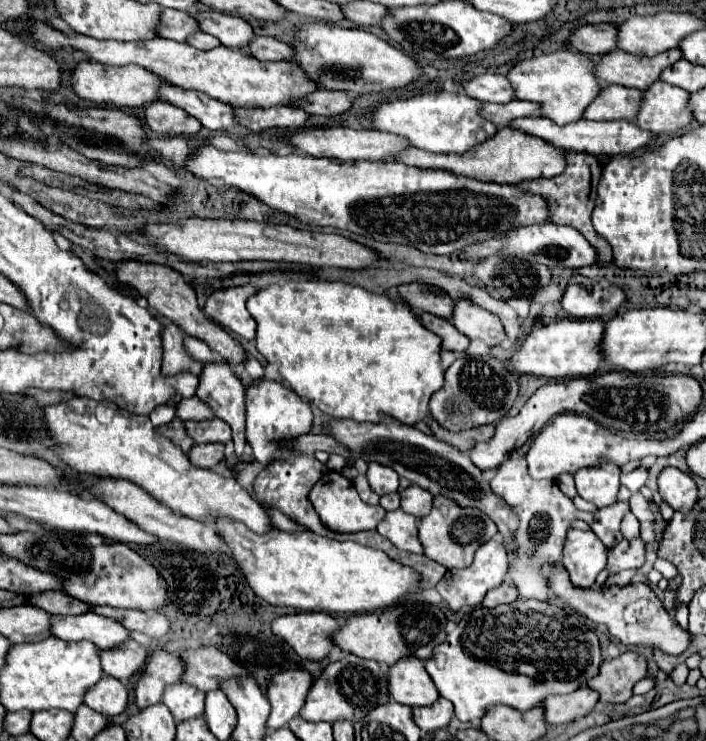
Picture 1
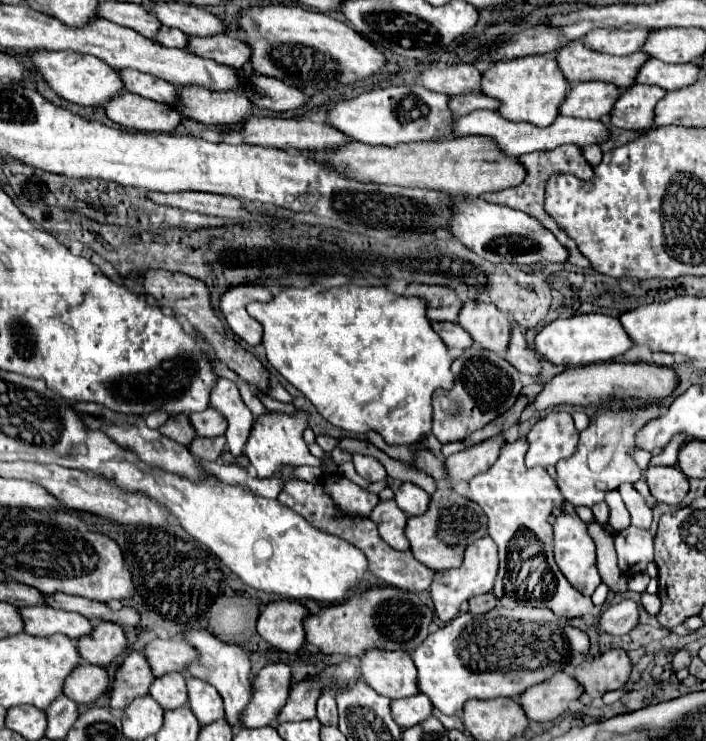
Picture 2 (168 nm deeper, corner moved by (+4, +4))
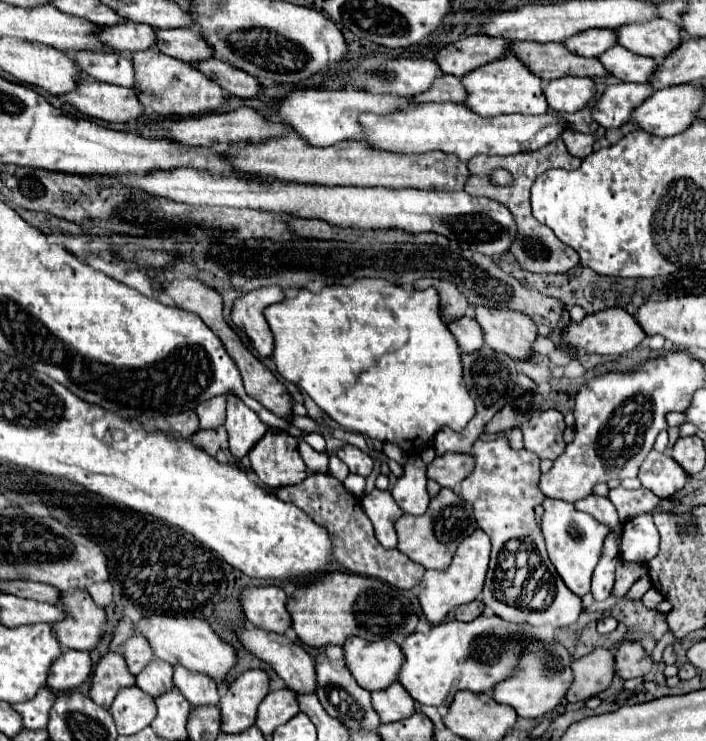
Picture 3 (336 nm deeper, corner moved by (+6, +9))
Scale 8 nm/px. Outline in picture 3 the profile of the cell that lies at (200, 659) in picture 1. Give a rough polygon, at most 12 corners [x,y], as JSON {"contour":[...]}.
{"contour":[[139,634],[121,644],[127,668],[135,676],[153,660]]}

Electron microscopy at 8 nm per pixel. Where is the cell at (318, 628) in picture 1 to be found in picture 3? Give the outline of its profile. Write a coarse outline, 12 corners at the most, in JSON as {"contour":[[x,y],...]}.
{"contour":[[251,586],[239,594],[245,618],[263,630],[291,628],[285,592]]}

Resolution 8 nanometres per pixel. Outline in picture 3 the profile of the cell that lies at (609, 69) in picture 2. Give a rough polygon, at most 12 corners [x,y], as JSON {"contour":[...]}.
{"contour":[[515,42],[509,54],[543,80],[607,76],[563,44]]}

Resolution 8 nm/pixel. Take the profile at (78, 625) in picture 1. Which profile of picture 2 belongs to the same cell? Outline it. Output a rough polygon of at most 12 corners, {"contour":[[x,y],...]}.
{"contour":[[49,605],[19,611],[25,633],[63,633],[77,641],[93,631],[79,613]]}

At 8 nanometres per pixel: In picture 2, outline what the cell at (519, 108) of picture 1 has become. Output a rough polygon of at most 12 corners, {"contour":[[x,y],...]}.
{"contour":[[481,93],[451,97],[455,115],[499,109],[499,101]]}

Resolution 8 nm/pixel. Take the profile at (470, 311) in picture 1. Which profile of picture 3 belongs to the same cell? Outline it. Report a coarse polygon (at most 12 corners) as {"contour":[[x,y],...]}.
{"contour":[[479,306],[485,344],[513,360],[533,356],[537,324],[515,310]]}

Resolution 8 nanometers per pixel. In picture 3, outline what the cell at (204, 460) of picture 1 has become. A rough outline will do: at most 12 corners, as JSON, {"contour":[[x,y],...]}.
{"contour":[[199,430],[191,440],[211,456],[227,442],[227,430]]}

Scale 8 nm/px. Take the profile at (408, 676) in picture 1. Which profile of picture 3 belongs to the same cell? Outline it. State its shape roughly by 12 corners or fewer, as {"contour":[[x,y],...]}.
{"contour":[[351,636],[345,664],[365,690],[397,680],[401,648]]}

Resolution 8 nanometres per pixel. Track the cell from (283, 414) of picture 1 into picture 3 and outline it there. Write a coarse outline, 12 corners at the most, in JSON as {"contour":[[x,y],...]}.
{"contour":[[267,432],[249,452],[261,484],[271,490],[309,476],[299,442]]}

